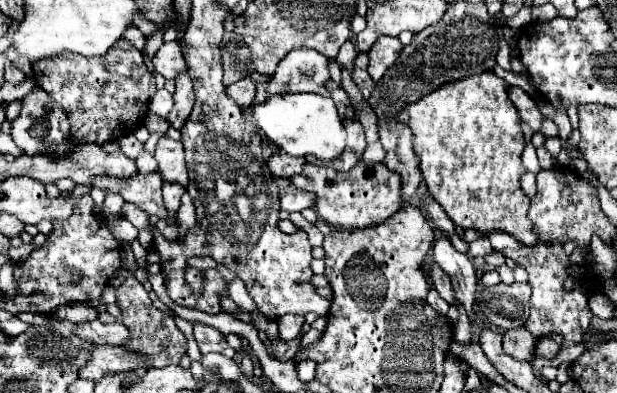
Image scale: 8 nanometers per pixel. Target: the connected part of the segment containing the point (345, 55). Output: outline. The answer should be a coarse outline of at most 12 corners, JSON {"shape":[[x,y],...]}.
{"shape":[[349,40],[341,46],[335,60],[351,70],[357,48]]}

